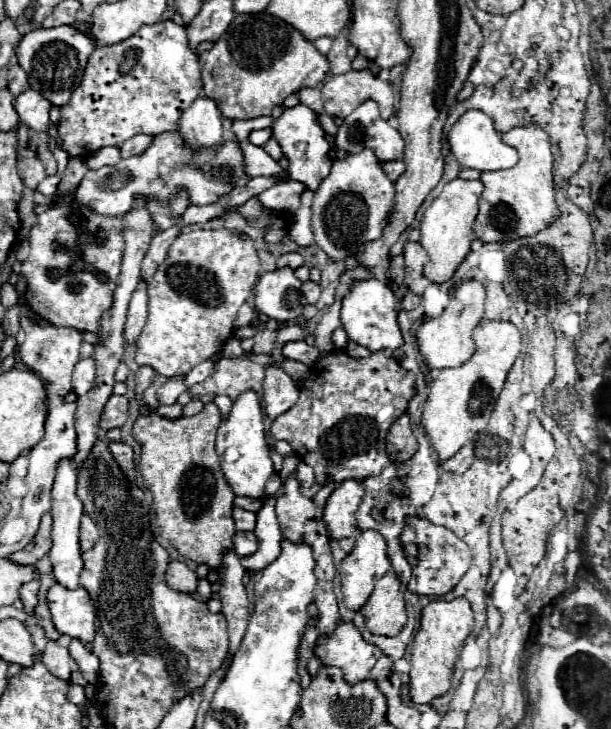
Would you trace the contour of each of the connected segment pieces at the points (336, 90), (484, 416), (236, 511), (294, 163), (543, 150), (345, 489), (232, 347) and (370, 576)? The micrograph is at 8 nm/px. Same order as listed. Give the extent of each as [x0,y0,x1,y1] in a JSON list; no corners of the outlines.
[[322,69,394,119],[422,321,520,461],[232,507,256,531],[272,105,332,191],[474,125,560,243],[322,479,364,541],[222,337,246,359],[340,531,390,611]]

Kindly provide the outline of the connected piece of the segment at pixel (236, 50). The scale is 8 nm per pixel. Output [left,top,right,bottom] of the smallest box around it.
[198,11,330,121]

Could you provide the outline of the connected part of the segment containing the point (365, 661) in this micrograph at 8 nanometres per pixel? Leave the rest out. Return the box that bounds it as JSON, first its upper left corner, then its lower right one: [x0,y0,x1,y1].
[314,623,380,683]

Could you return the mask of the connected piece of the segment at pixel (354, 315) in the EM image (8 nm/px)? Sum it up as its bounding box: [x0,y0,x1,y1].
[342,279,402,351]

